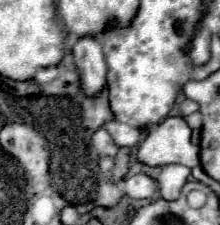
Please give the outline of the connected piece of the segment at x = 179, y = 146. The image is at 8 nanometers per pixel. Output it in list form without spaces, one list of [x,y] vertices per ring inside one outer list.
[[[170,115],[150,129],[138,147],[138,161],[150,167],[164,167],[170,163],[198,167],[200,149],[192,145],[192,129],[184,117]]]

